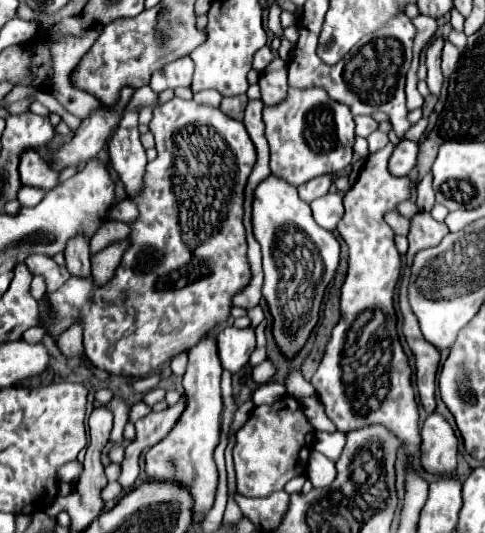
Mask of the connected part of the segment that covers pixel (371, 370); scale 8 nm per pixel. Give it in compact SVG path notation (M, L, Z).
M389 142L379 152L371 154L357 182L344 195L345 212L337 230L349 248L349 270L341 288L341 320L331 332L331 340L311 384L337 430L349 432L367 424L383 424L407 444L407 454L413 454L419 450L421 440L411 382L413 368L399 342L397 314L393 308L393 292L401 274L401 256L395 246L395 232L383 222L387 210L397 210L399 202L411 198L413 180L409 176L395 178L387 170L393 148L395 146Z

